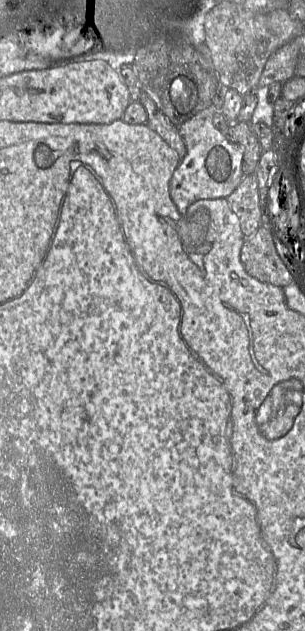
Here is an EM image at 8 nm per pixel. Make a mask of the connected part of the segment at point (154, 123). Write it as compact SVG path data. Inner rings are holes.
M143 91L138 101L147 112L147 125L176 151L181 161L186 155L186 145L178 132L178 127L166 119L151 98Z

